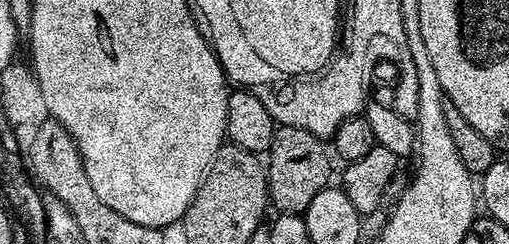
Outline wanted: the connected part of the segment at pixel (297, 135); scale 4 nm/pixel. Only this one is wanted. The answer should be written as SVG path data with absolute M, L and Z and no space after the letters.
M278 126L274 131L274 139L272 140L272 144L270 145L268 151L268 165L266 166L266 181L268 183L268 202L271 207L275 206L275 211L278 214L301 214L305 215L306 209L308 208L308 204L312 204L312 200L316 197L316 192L320 192L323 188L328 185L331 181L330 178L330 158L331 155L328 153L326 155L326 150L324 147L323 139L317 138L315 134L312 132L304 132L304 128L292 128L291 126Z

